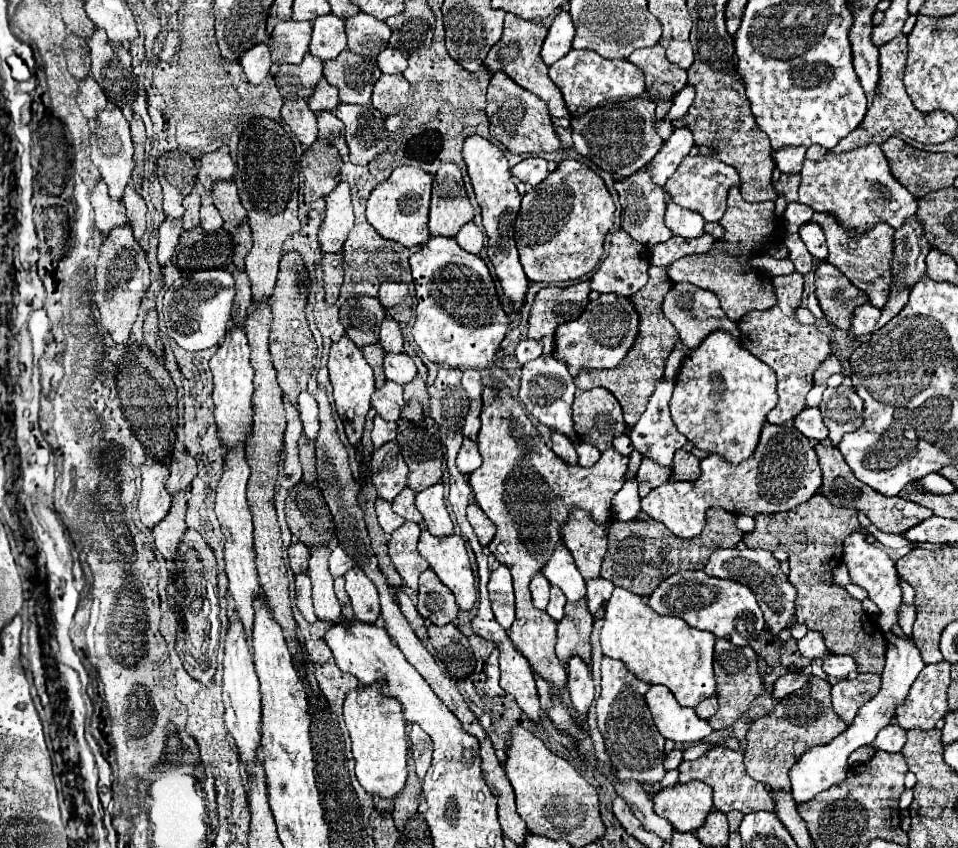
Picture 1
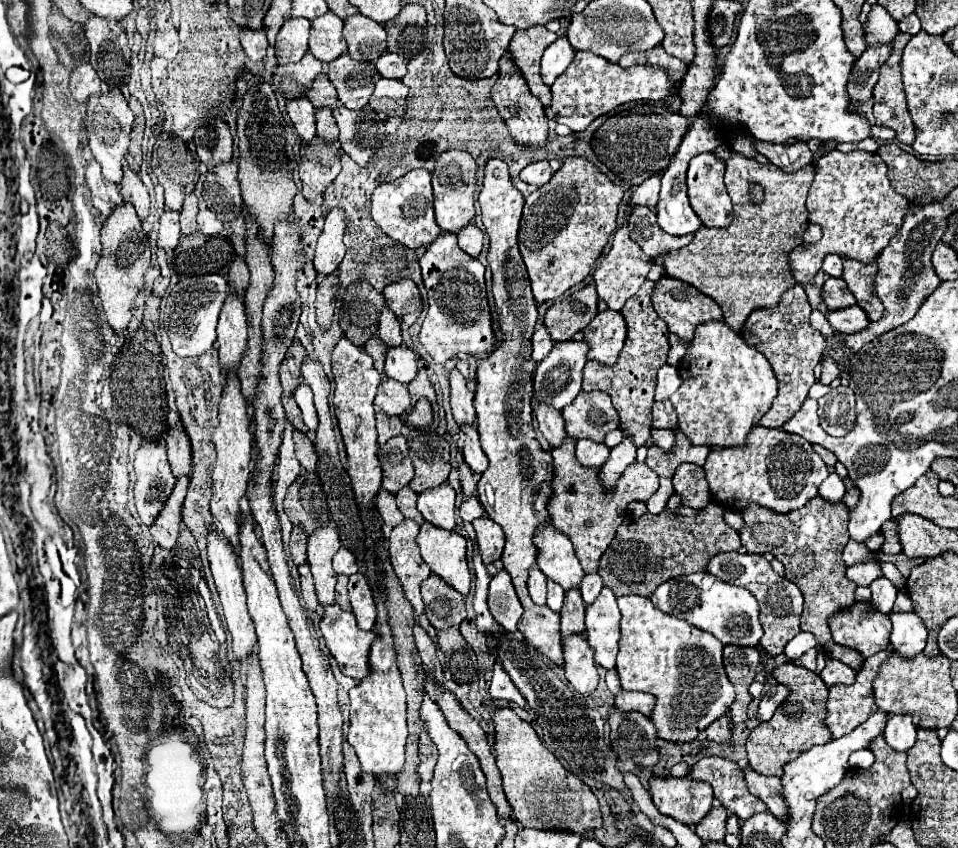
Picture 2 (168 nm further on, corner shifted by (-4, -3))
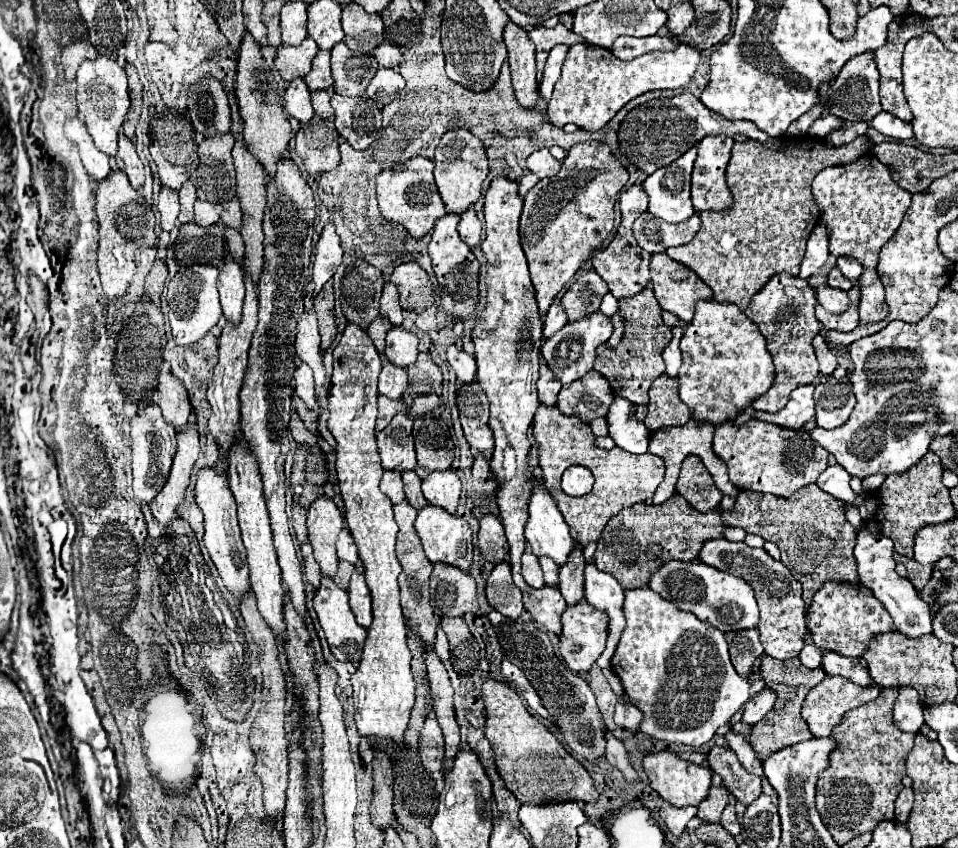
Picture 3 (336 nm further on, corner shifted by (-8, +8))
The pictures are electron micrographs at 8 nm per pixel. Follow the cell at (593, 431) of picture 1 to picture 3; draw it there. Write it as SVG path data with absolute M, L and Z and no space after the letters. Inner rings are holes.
M590 370L586 376L572 382L570 386L562 386L556 406L566 416L578 416L582 422L588 424L594 418L606 416L612 402L614 394L608 380L596 370Z

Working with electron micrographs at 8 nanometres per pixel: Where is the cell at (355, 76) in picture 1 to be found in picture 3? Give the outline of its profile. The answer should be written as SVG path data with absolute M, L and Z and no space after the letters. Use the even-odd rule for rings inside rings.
M344 42L332 48L334 92L340 96L362 96L378 70L372 54L352 52Z

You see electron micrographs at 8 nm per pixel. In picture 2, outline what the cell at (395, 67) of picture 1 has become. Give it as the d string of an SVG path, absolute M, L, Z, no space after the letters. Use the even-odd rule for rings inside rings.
M384 53L376 61L376 69L386 79L402 79L406 75L406 63L396 53Z

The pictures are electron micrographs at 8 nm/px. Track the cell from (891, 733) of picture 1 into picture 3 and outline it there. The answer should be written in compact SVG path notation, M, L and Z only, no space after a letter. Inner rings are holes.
M902 686L898 690L898 698L894 702L893 720L903 732L920 732L924 726L922 704L918 700L918 692L910 686Z

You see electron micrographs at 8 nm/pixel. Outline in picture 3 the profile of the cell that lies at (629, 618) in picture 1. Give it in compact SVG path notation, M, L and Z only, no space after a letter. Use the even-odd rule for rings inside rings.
M650 588L626 590L626 628L612 656L612 672L644 714L640 730L686 746L706 744L750 700L750 682L732 668L724 634L666 602Z

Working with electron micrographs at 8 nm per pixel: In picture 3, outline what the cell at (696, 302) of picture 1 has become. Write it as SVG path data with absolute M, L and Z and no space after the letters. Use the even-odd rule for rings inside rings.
M652 254L650 258L650 276L652 276L652 290L662 310L676 314L680 320L690 322L694 316L694 304L704 298L712 298L712 290L686 266L672 260L668 254Z

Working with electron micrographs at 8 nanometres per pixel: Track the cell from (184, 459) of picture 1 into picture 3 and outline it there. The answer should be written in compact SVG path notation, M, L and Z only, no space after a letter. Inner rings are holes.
M162 374L158 380L156 396L158 396L158 406L162 408L164 418L174 428L182 428L188 424L192 406L190 406L186 388L178 378L174 378L172 374Z

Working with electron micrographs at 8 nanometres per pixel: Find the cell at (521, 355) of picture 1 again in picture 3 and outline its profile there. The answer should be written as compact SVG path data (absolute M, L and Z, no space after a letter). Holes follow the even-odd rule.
M558 294L556 298L554 298L554 302L550 304L550 310L548 310L548 314L544 316L544 338L550 338L556 330L560 330L568 320L566 320L566 310L562 308L562 302L560 302L560 298L562 298L562 294Z

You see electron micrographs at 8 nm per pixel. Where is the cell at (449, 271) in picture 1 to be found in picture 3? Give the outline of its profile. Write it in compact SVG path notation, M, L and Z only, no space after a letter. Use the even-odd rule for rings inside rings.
M444 214L442 218L436 220L434 230L432 230L432 242L428 246L430 258L432 258L432 268L436 272L436 278L440 280L442 288L442 304L438 312L438 322L444 326L446 320L458 322L458 320L468 320L472 312L476 310L476 300L478 300L478 260L472 254L472 250L462 244L458 236L458 214Z

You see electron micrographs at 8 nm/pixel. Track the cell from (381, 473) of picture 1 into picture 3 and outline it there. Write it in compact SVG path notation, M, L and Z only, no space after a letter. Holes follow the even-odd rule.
M406 414L394 416L394 420L382 432L376 432L376 438L384 470L414 470L416 452L412 440L412 418Z

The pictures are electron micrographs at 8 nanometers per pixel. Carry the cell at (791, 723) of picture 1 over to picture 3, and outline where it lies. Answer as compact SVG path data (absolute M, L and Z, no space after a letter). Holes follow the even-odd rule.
M762 656L762 662L760 662L760 676L764 680L764 688L768 690L774 690L776 692L776 704L774 708L768 712L766 718L762 718L756 726L752 726L752 732L748 736L750 740L750 746L754 748L756 756L760 760L764 760L766 756L786 748L786 746L792 746L792 744L798 744L798 742L804 742L804 740L810 740L812 734L806 726L806 722L802 720L800 716L800 708L802 708L802 702L806 698L806 694L816 686L820 684L822 678L826 678L824 670L822 668L816 668L816 670L810 670L806 666L802 666L802 662L798 658L790 658L790 660L774 660L770 656Z

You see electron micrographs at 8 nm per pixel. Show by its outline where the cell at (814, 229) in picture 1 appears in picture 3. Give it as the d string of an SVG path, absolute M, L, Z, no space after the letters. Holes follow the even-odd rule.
M848 256L838 258L838 268L840 268L842 274L844 274L848 280L852 280L852 282L856 282L858 276L862 276L862 272L864 272L862 264L858 264L858 260L848 258Z

